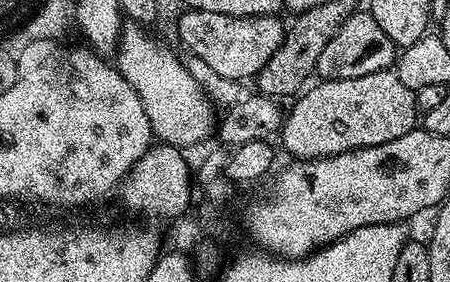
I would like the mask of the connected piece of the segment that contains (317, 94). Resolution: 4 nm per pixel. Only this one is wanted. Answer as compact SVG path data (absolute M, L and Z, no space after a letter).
M393 69L372 72L372 76L348 80L327 78L318 80L318 83L312 86L303 89L293 99L294 107L291 110L289 107L282 124L280 139L282 138L283 148L291 154L291 159L327 158L329 154L343 154L349 150L359 150L362 146L388 144L388 140L396 140L419 125L420 111L416 104L415 90L408 88Z

